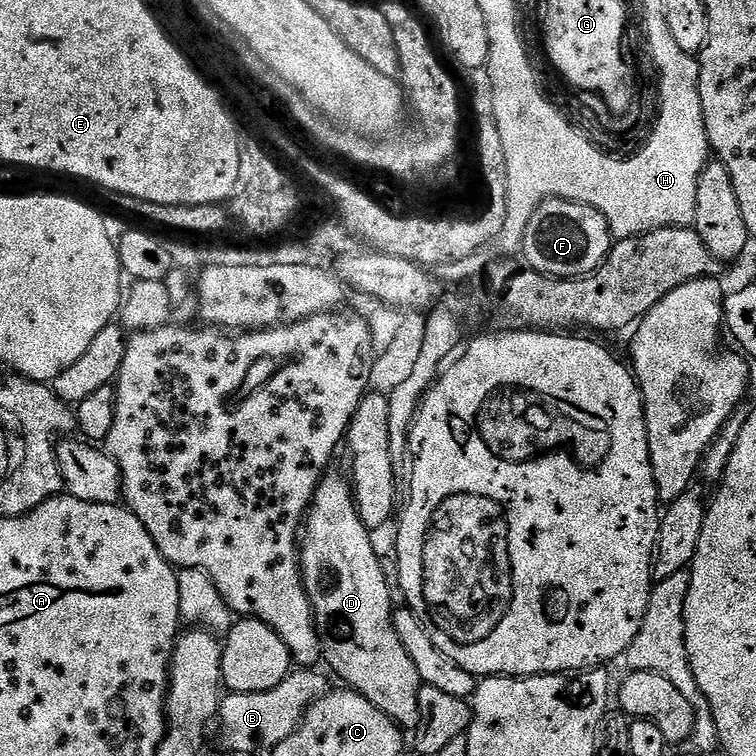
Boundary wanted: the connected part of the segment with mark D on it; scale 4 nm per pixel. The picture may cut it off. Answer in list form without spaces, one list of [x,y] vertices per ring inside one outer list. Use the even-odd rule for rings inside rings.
[[[325,475],[316,487],[316,492],[312,496],[312,505],[308,508],[306,523],[302,528],[302,539],[300,545],[300,573],[304,579],[304,589],[312,603],[312,614],[316,617],[316,629],[320,632],[320,642],[322,645],[322,656],[328,664],[344,679],[343,683],[347,687],[361,692],[370,702],[374,702],[374,706],[378,706],[378,710],[382,710],[389,718],[395,720],[401,729],[414,730],[418,724],[418,694],[422,687],[422,681],[418,670],[414,666],[414,662],[410,662],[410,654],[406,654],[406,646],[402,646],[402,642],[398,638],[398,634],[392,625],[392,614],[394,611],[394,603],[392,604],[393,589],[386,582],[386,574],[384,573],[384,565],[382,556],[376,553],[376,548],[372,545],[370,530],[362,522],[362,518],[356,509],[356,501],[352,495],[352,489],[349,481],[344,480],[340,476]]]

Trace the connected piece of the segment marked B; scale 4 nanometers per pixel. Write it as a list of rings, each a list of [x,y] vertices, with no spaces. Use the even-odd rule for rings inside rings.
[[[300,666],[288,673],[287,678],[282,682],[278,682],[278,686],[274,686],[265,692],[228,692],[220,701],[220,710],[218,713],[218,725],[220,724],[220,740],[232,752],[256,752],[260,747],[265,750],[276,748],[286,738],[290,738],[290,734],[294,734],[294,730],[300,727],[300,721],[304,719],[304,713],[316,700],[319,700],[326,691],[324,685],[324,676],[312,666]]]

